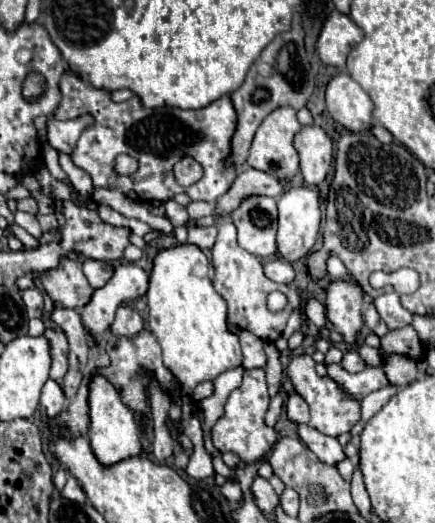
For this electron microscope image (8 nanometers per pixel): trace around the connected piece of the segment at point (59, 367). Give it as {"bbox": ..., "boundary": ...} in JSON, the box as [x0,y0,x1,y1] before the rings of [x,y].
{"bbox":[46,329,68,381],"boundary":[[[46,329],[46,339],[50,341],[50,347],[52,347],[50,379],[60,381],[68,371],[68,341],[64,333],[52,331],[52,329]]]}

